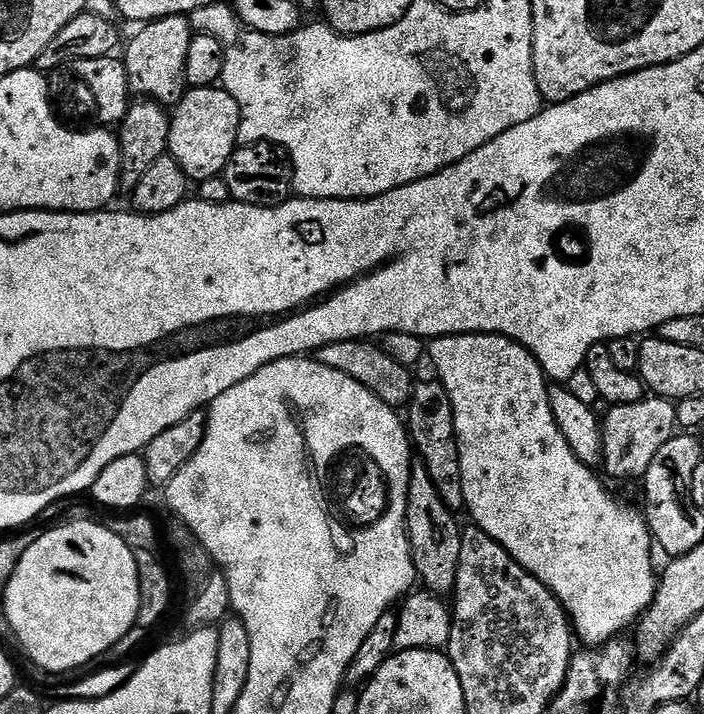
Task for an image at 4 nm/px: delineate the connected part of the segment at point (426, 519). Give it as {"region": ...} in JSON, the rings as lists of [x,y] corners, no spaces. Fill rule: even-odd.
{"region":[[[413,463],[406,492],[408,503],[404,510],[408,523],[408,541],[419,583],[436,594],[451,593],[456,587],[458,558],[462,554],[461,521],[456,521],[457,513],[448,508],[446,502],[442,502],[438,486],[430,482],[430,474],[423,464]]]}

